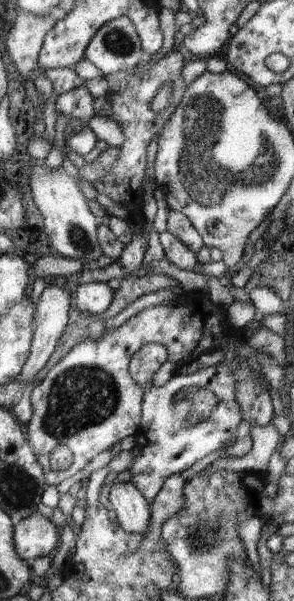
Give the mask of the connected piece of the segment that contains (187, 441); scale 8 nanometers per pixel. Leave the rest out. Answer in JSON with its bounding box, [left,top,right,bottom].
[128,343,244,502]

